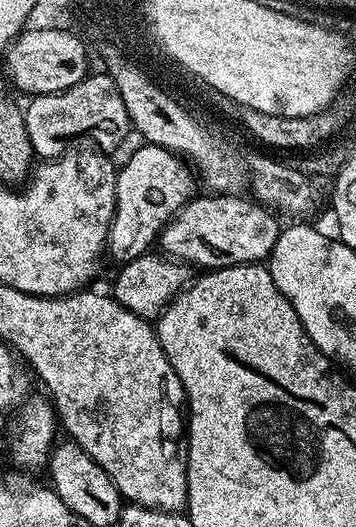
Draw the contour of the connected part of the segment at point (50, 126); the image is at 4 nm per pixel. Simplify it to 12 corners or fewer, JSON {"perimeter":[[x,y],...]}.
{"perimeter":[[106,73],[23,111],[36,156],[86,139],[114,152],[132,130]]}

